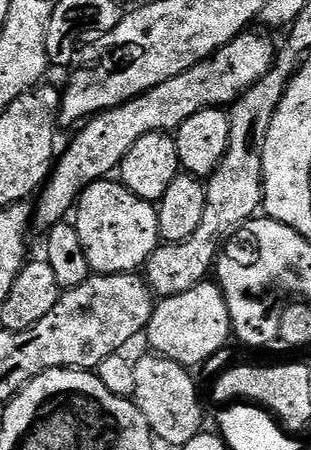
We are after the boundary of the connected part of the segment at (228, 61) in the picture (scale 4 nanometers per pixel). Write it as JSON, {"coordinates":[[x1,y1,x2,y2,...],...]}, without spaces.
{"coordinates":[[254,31,240,33,231,43,215,51,212,57,201,61,195,67,183,71,183,75,175,75,175,79,167,79,167,83,159,83,159,87,151,87,149,93,139,95,127,103,114,109,104,109,95,117,90,117,76,130,73,142,60,150,53,166,49,180,41,186,35,197,36,224,52,227,62,224,65,217,74,212,81,193,91,183,108,178,109,173,118,168,122,159,143,139,143,135,152,133,172,134,191,115,199,115,204,109,220,109,232,106,243,94,273,65,275,45]]}

